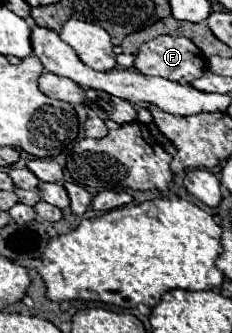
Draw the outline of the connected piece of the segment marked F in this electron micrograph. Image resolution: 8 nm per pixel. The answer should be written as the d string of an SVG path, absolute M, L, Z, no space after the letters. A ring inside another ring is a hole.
M157 36L139 48L135 68L145 76L161 76L179 84L189 84L205 72L205 58L199 48L195 48L195 44L183 36Z

